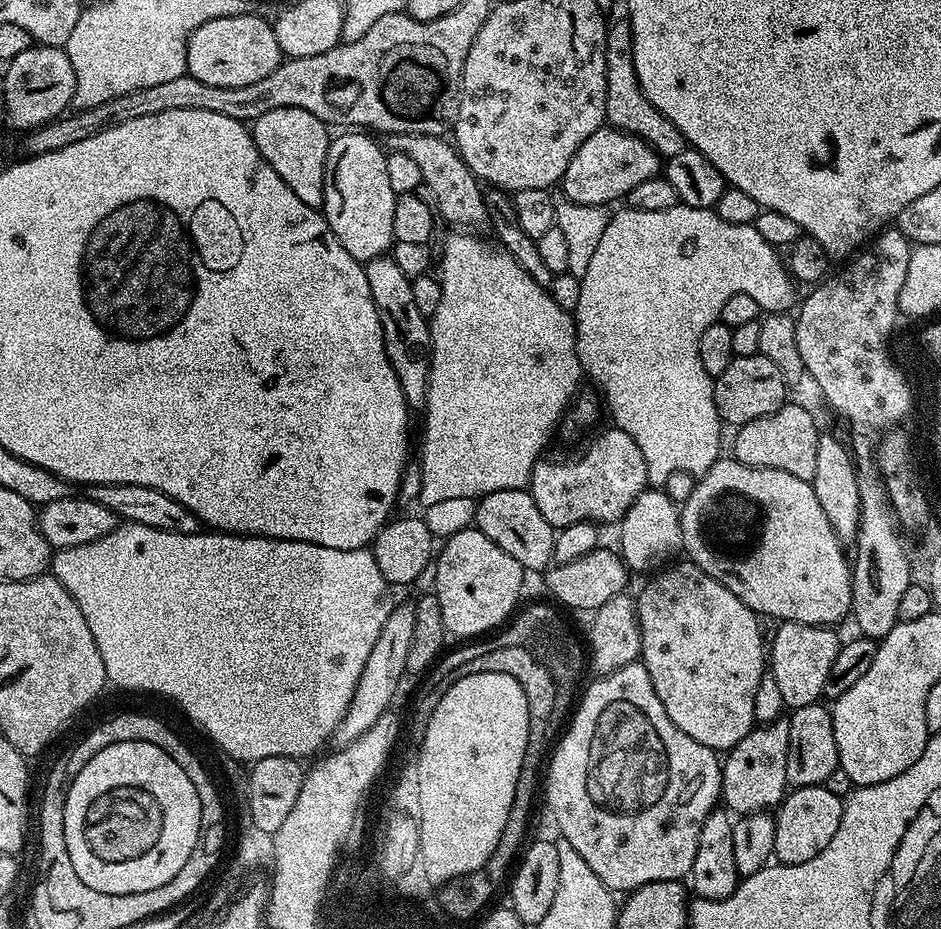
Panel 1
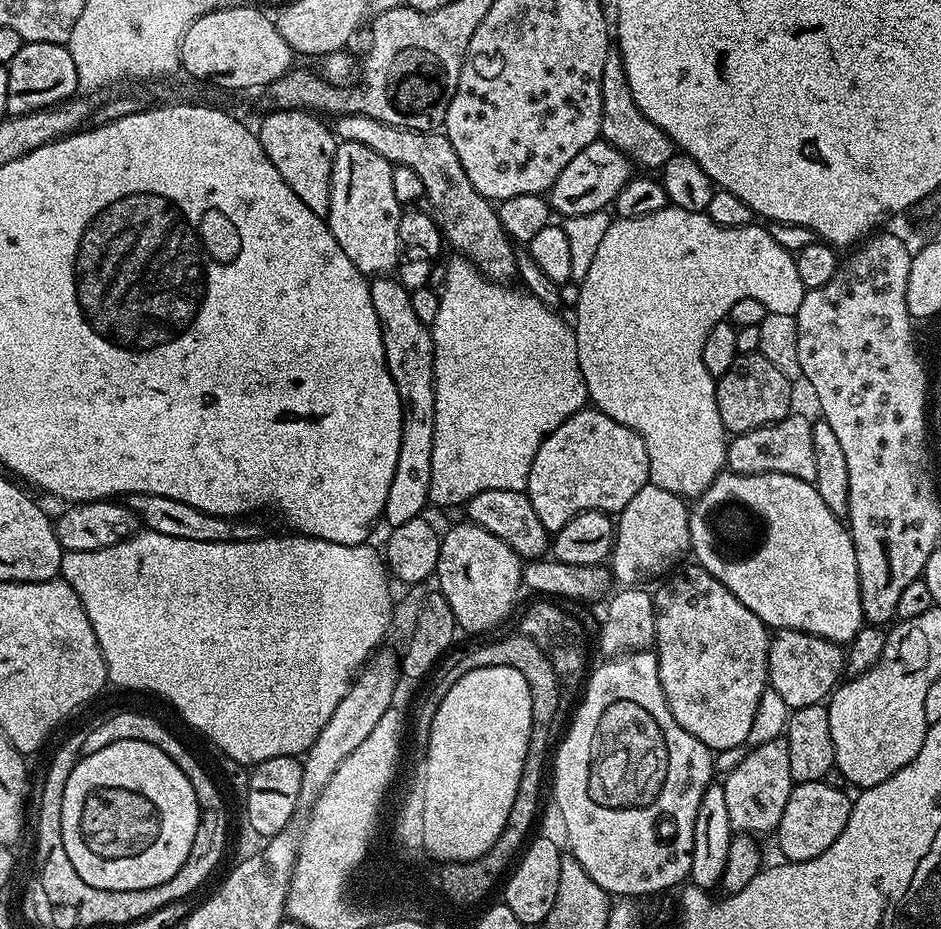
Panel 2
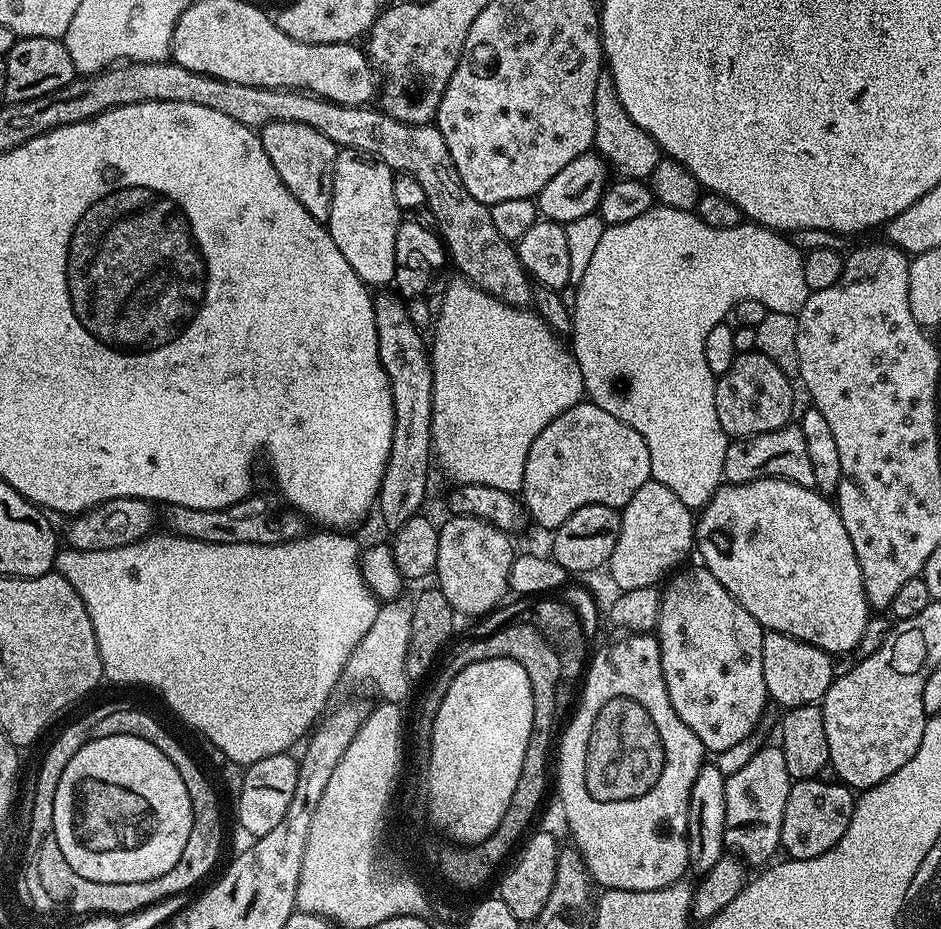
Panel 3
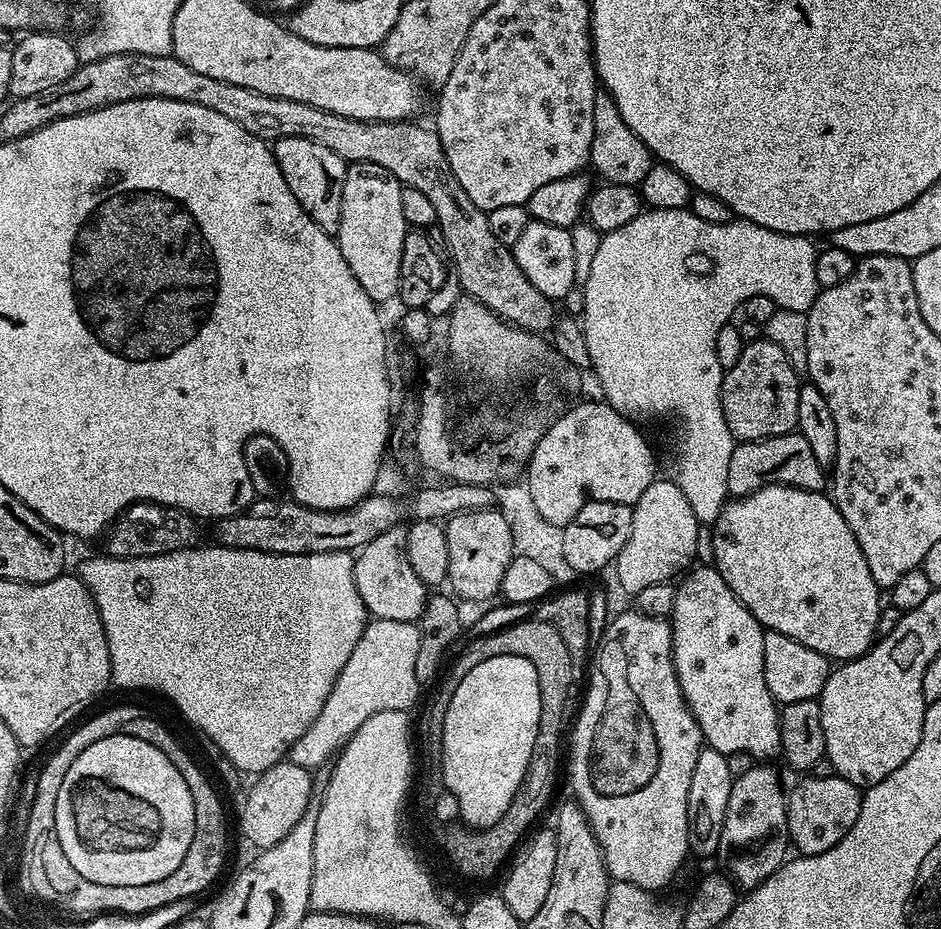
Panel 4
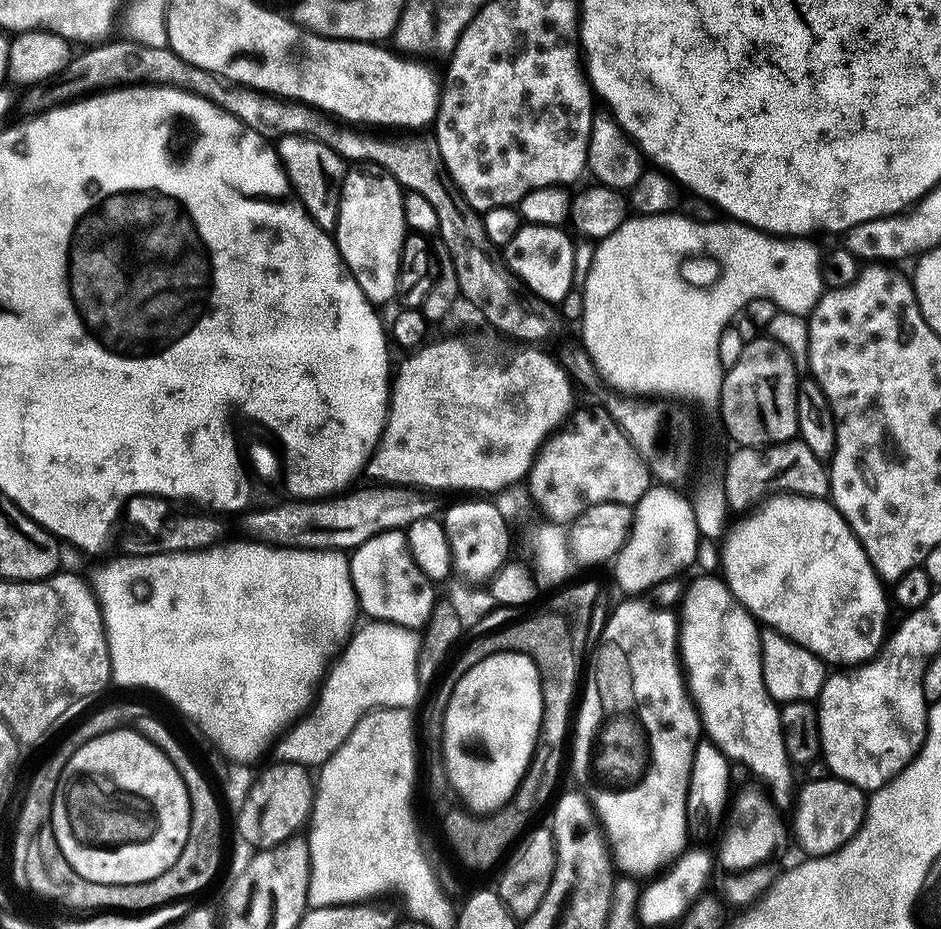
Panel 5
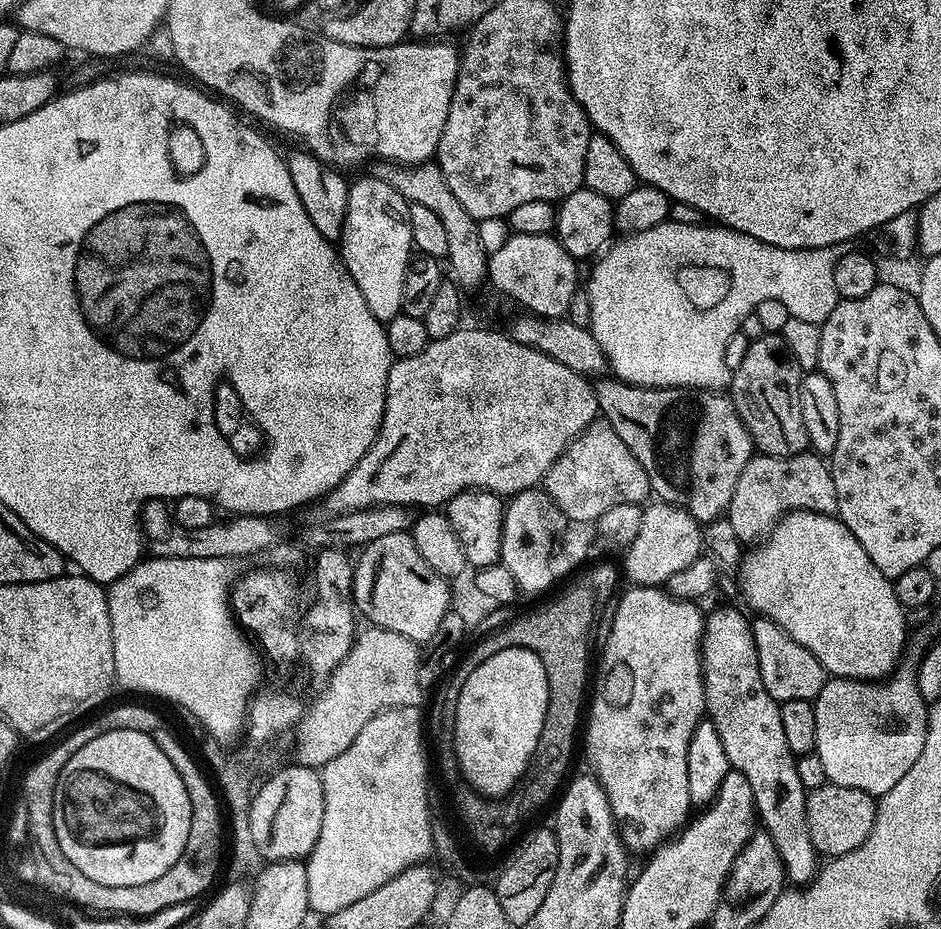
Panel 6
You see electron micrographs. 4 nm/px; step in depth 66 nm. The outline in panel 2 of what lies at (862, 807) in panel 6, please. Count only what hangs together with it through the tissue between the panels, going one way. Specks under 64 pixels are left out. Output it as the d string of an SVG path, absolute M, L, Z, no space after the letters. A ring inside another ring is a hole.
M823 780L814 782L794 783L786 808L782 811L780 824L774 831L776 844L785 861L795 862L818 858L846 830L846 822L850 818L852 800L847 796L848 792L843 788L835 788L824 783Z

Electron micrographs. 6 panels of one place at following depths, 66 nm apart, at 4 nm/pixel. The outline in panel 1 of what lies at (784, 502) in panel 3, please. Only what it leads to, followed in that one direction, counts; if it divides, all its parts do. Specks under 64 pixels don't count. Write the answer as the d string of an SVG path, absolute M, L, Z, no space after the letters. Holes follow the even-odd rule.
M721 458L710 466L710 470L695 481L692 493L688 501L683 502L680 511L681 538L683 540L683 551L688 551L687 559L697 564L703 572L710 574L726 590L730 590L753 612L761 617L773 616L776 622L789 620L790 622L802 622L803 624L822 624L825 626L836 626L843 616L847 617L852 610L852 569L849 557L844 557L845 545L834 534L834 526L826 519L826 513L822 505L818 503L818 497L814 495L811 483L802 478L794 478L794 474L786 474L786 470L770 470L769 468L755 468L738 462L735 458Z

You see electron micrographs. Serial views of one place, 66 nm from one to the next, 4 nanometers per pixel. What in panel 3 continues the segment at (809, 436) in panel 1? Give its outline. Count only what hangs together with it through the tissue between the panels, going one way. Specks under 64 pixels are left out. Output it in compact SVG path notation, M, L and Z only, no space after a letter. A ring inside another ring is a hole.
M785 426L774 432L733 439L726 450L724 480L730 484L749 484L755 480L789 480L803 488L816 488L814 466L810 466L810 450L806 450L806 438L800 427Z

